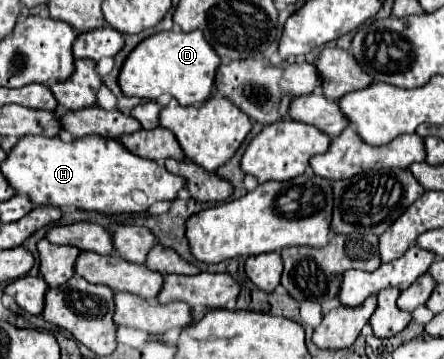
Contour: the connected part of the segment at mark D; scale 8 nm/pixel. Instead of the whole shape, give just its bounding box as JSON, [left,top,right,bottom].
[117,29,221,107]

